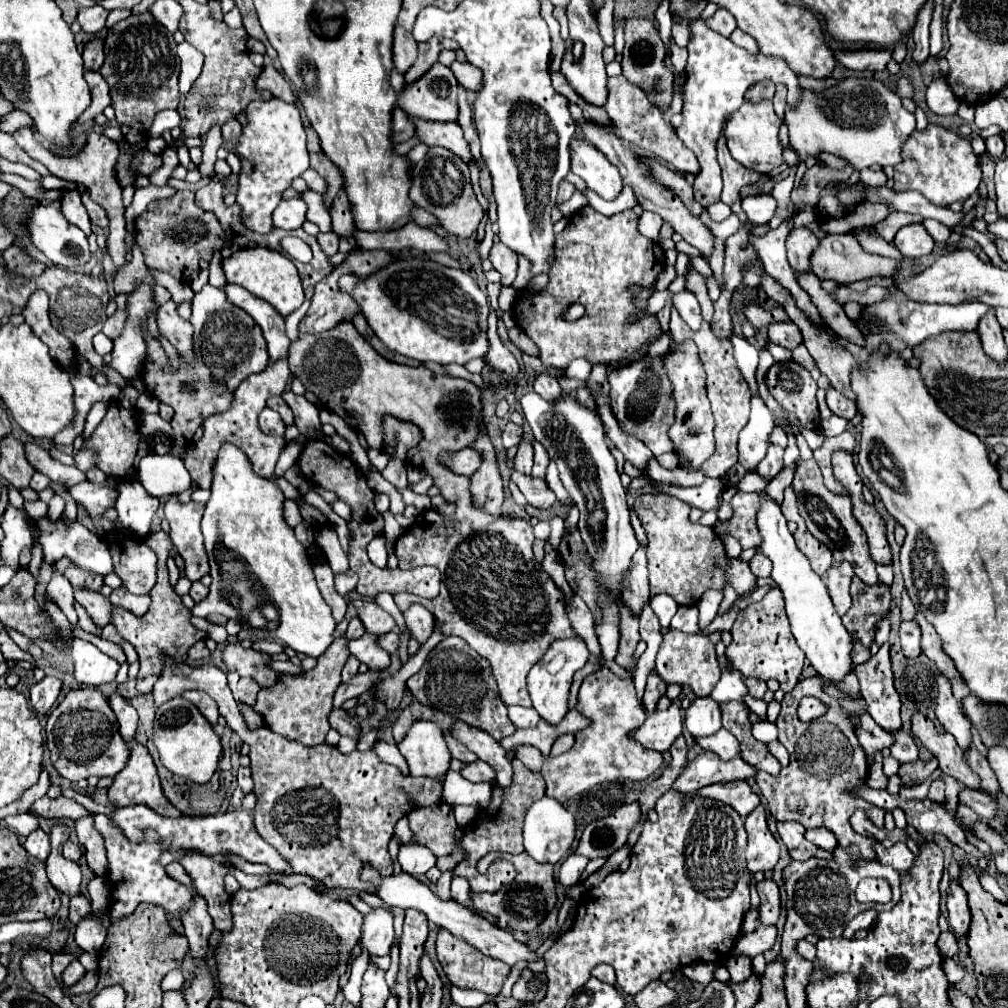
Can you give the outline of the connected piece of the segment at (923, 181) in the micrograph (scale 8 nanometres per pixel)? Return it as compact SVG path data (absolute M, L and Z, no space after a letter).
M928 125L924 133L914 131L912 137L904 143L902 155L904 163L896 165L894 171L894 181L896 181L894 189L920 191L928 201L942 207L972 197L982 179L982 171L976 165L976 155L972 151L970 141L936 125Z

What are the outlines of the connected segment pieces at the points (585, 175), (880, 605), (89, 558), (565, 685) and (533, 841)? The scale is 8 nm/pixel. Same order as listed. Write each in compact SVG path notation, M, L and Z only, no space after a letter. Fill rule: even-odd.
M572 139L570 145L572 167L570 171L582 177L588 189L596 191L600 197L612 201L622 191L622 177L616 165L612 165L606 155L602 155L592 143L584 139Z
M854 577L850 593L852 607L842 617L844 627L850 631L854 643L858 641L866 649L870 649L874 643L878 623L890 615L890 587L884 583L868 587L858 577Z
M48 517L44 519L38 519L36 525L40 527L40 545L44 549L44 559L46 563L54 563L58 559L62 559L64 555L70 557L78 567L82 569L88 569L88 571L94 571L98 575L106 575L112 571L112 555L110 555L110 547L106 543L106 539L90 533L86 527L82 527L80 523L74 523L72 527L66 527L62 521L58 523L50 523ZM60 547L62 547L62 553L60 553Z
M582 637L554 639L554 643L550 643L548 651L544 653L544 657L530 669L528 691L530 691L534 709L540 713L540 717L544 721L556 725L566 715L566 711L568 711L566 703L568 703L568 691L572 685L572 675L586 665L588 657L590 657L590 653L586 649L586 643Z
M544 797L528 807L524 819L524 849L538 863L558 863L568 853L574 841L574 833L576 833L576 821L558 801Z

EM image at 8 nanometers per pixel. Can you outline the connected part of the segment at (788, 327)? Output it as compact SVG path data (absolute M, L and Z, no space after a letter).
M774 323L768 327L768 339L766 339L766 347L770 343L776 343L784 349L794 349L798 343L802 343L802 333L794 323Z

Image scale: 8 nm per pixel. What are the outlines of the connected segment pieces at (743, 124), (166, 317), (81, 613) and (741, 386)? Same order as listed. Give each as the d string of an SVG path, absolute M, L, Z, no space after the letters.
M762 101L758 105L744 103L736 113L730 115L730 121L724 127L724 137L730 149L730 155L742 163L746 169L768 175L782 165L782 147L778 143L778 129L782 121L772 109L772 101Z
M172 299L168 303L164 303L162 309L158 311L158 331L162 337L166 337L176 347L176 351L184 363L192 363L196 359L196 355L192 351L194 329L190 327L190 321L184 321L178 315L176 303Z
M75 602L74 608L79 618L78 625L86 632L100 637L100 630L95 624L93 624L92 620L88 617L85 608L77 602Z
M672 309L672 313L670 313L670 333L672 333L674 341L692 339L698 345L698 349L700 349L700 359L702 359L704 371L706 371L706 391L708 391L708 399L712 403L712 413L714 413L714 419L716 419L716 451L702 465L702 473L706 473L708 477L722 477L738 461L736 441L738 441L740 429L748 423L750 387L748 387L746 379L742 377L740 369L736 367L734 347L732 347L730 339L718 339L718 337L714 337L714 333L710 331L710 325L702 325L700 331L692 333L686 327L686 323L680 319L678 311Z

